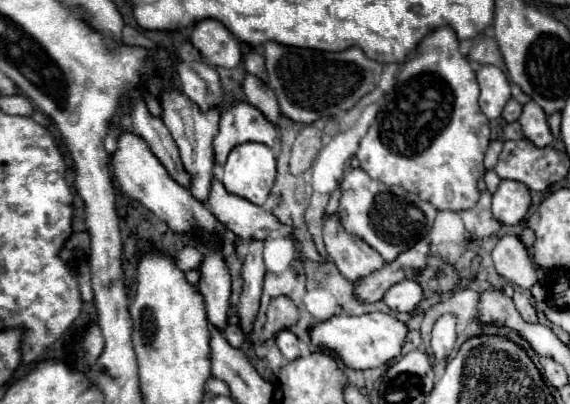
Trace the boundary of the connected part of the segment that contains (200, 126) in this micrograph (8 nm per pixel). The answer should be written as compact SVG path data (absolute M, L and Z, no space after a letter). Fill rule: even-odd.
M174 91L174 97L162 99L162 119L180 149L184 169L192 175L190 193L196 199L200 199L202 203L206 203L210 177L214 175L214 161L210 161L210 157L214 157L214 153L210 149L210 141L214 139L214 133L218 133L218 117L220 117L220 109L212 109L210 113L202 113L186 95L182 95L178 91Z

